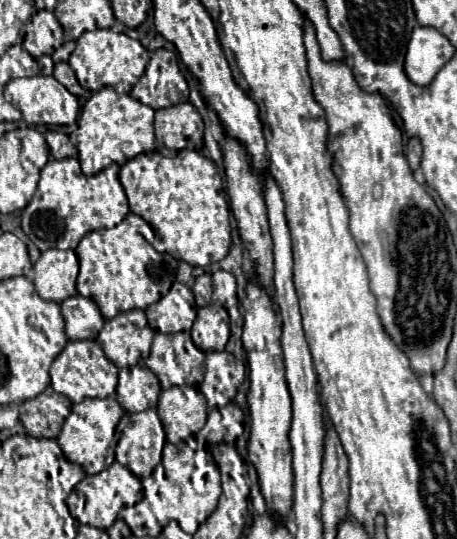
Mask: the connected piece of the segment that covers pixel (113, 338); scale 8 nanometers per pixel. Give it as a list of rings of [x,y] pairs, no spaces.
[[[129,310],[107,320],[97,336],[105,356],[117,366],[133,366],[149,356],[155,332],[149,328],[143,310]]]

